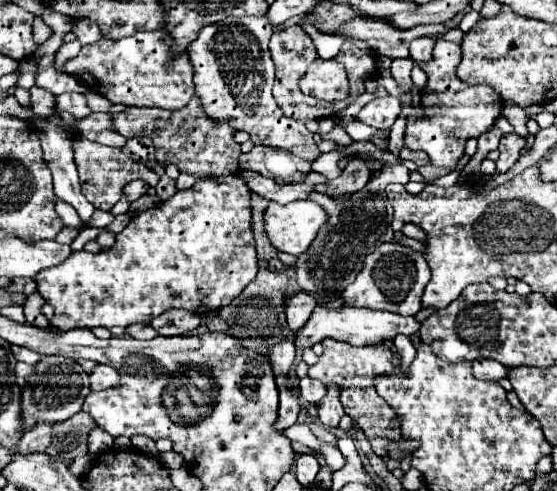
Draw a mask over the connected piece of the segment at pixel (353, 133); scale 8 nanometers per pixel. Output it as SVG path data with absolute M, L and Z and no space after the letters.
M357 120L347 122L347 124L335 124L335 126L341 126L351 136L351 140L355 140L355 142L359 142L359 140L371 140L371 136L375 134L375 130L371 126L361 124Z

